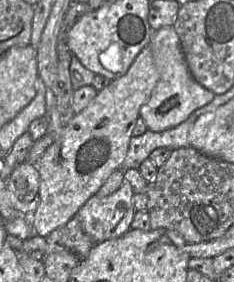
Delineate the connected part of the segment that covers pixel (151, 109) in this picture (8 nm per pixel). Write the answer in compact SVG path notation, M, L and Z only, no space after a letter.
M172 26L154 31L148 46L158 69L159 79L148 102L140 108L139 117L149 130L161 132L185 121L192 112L210 103L215 94L200 85L191 75L179 37Z

